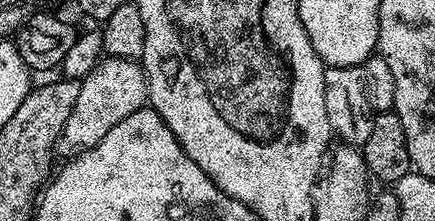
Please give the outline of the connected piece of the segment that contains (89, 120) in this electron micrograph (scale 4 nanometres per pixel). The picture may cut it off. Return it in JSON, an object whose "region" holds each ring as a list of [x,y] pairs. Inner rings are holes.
{"region":[[[106,56],[91,72],[80,78],[79,99],[75,99],[75,107],[71,107],[71,115],[67,115],[67,123],[61,132],[61,138],[57,141],[56,152],[62,153],[62,158],[69,159],[74,155],[89,149],[92,145],[97,145],[115,123],[123,123],[127,115],[135,111],[146,108],[149,88],[145,82],[145,71],[136,60],[128,61],[122,57]]]}

